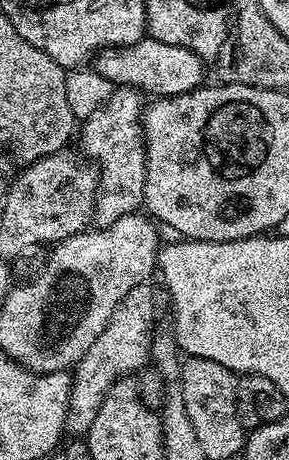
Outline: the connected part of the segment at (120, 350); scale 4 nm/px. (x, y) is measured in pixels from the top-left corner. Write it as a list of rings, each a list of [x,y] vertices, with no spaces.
[[[148,283],[135,285],[128,292],[102,335],[94,339],[90,351],[86,351],[86,355],[82,355],[82,359],[75,365],[66,426],[69,434],[87,434],[90,423],[94,423],[94,415],[98,415],[98,407],[102,407],[102,399],[112,390],[112,384],[121,377],[139,374],[149,364],[154,336],[152,324],[156,321],[156,297],[150,286]]]

